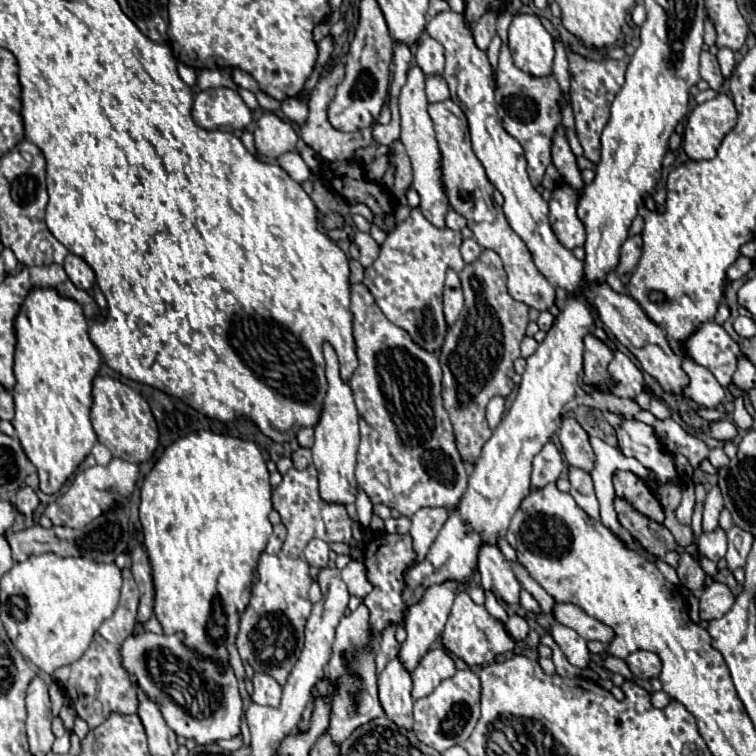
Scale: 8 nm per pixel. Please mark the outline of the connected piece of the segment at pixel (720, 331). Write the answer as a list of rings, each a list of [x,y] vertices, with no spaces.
[[[703,323],[699,329],[683,343],[683,351],[697,365],[709,369],[715,379],[727,389],[731,377],[737,369],[739,345],[727,335],[727,331],[717,323]]]

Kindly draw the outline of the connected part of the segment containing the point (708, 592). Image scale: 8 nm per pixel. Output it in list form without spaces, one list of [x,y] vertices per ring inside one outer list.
[[[713,581],[703,589],[699,601],[701,601],[701,621],[711,621],[723,617],[731,609],[735,595],[729,591],[725,583]]]

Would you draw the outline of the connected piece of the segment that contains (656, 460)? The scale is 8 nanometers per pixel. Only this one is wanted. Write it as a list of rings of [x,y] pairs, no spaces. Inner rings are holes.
[[[625,419],[623,427],[617,429],[617,439],[621,451],[649,467],[649,471],[659,483],[677,481],[679,475],[675,471],[673,459],[659,443],[653,427],[635,419]]]

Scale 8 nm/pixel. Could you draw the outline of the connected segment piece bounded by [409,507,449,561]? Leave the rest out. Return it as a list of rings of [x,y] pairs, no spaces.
[[[423,507],[411,517],[411,537],[413,537],[413,549],[417,553],[417,561],[421,561],[431,543],[435,541],[437,533],[441,531],[449,511],[443,507]]]

